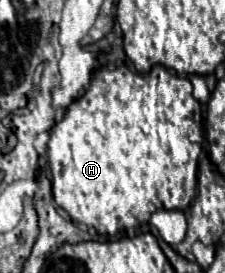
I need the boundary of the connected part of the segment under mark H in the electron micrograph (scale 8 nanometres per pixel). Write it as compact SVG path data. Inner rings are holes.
M116 66L116 68L100 68L90 86L86 88L86 92L76 98L64 112L60 122L54 122L54 126L50 128L50 140L48 140L48 166L52 172L52 194L54 200L60 208L64 208L68 212L68 216L78 222L84 224L88 228L94 228L96 232L104 234L104 236L114 236L123 230L136 229L144 222L150 220L152 212L156 210L184 210L188 208L188 204L192 202L192 198L196 196L196 182L198 182L198 156L202 150L202 106L200 102L192 96L192 84L188 78L178 76L176 72L168 70L166 66L154 66L150 72L140 74L140 72L132 72L126 66Z

